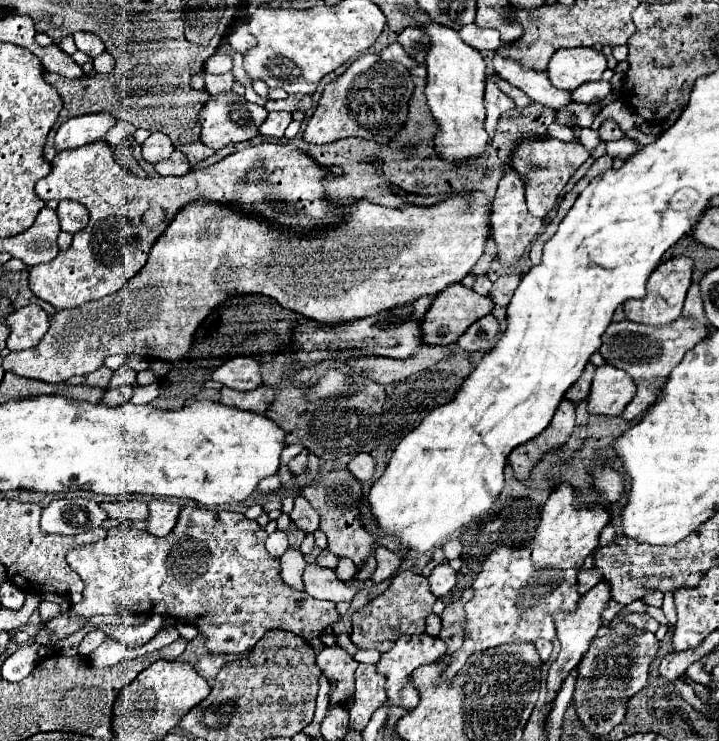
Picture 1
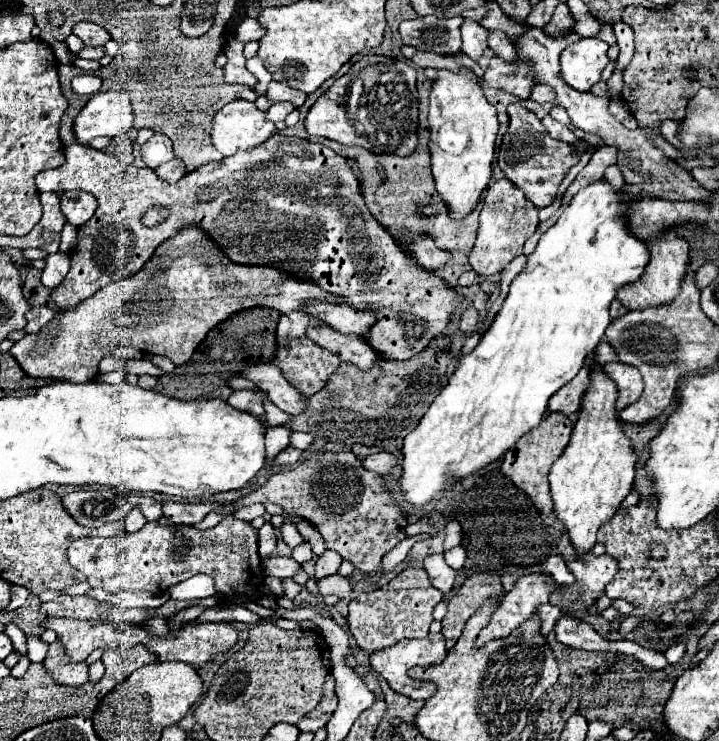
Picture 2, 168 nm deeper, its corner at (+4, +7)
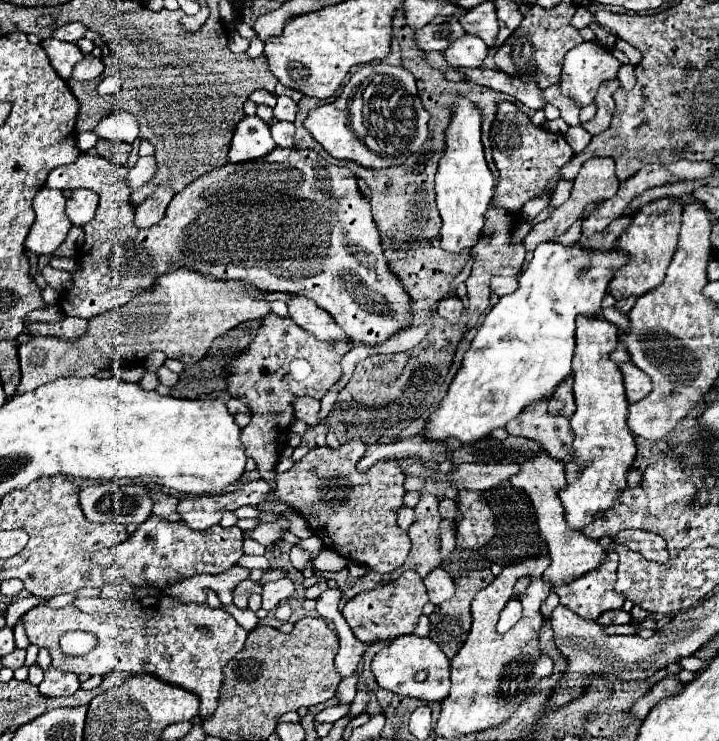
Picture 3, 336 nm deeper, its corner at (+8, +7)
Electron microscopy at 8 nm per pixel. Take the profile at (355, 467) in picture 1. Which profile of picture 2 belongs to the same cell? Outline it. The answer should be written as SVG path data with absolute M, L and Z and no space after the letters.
M377 452L377 454L371 454L369 458L363 460L363 466L365 466L367 470L371 470L371 472L375 472L375 474L381 474L381 476L389 474L397 464L399 464L397 456L389 454L389 452Z

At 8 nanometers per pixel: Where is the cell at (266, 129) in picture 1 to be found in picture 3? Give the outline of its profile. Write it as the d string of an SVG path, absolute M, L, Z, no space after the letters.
M279 96L277 98L277 106L273 108L273 114L277 120L287 120L287 122L293 122L295 120L295 112L297 112L297 104L287 98L287 96Z

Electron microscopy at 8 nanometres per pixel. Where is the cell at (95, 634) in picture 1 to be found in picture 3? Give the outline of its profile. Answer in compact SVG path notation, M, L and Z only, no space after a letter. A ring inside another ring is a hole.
M169 596L143 598L133 604L121 606L109 616L85 614L75 606L57 610L37 606L23 616L23 624L29 642L35 646L45 646L57 670L89 676L105 676L113 670L133 672L133 676L143 672L155 674L165 682L195 692L199 700L203 700L203 718L209 718L215 712L223 680L221 670L239 650L243 650L247 638L247 630L241 628L229 612L221 608L209 608L207 604L185 604ZM203 626L209 628L209 636L201 634L199 628ZM69 630L93 632L99 644L85 656L67 658L61 654L59 638Z

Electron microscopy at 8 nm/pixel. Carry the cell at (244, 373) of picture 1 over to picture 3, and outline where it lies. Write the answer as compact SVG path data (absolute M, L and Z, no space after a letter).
M297 396L293 400L293 410L295 410L295 418L303 420L305 424L317 424L317 412L319 412L319 402L315 398L309 396Z

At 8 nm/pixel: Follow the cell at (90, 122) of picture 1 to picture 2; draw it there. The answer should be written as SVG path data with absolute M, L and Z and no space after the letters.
M97 92L75 120L79 144L89 144L97 136L117 138L133 128L133 110L125 92Z

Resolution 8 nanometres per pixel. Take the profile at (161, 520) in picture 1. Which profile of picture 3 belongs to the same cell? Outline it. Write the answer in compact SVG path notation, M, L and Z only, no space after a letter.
M351 440L337 450L331 448L313 448L299 462L293 464L291 470L275 474L273 484L263 478L243 484L233 492L213 494L213 496L193 496L183 498L177 504L177 512L181 522L185 522L193 530L207 530L219 524L223 512L237 510L245 504L259 504L261 500L277 500L287 504L297 514L301 514L315 536L323 540L323 544L343 558L351 562L359 562L373 572L393 572L403 566L411 542L403 528L397 524L397 512L403 504L405 476L397 468L397 462L377 462L367 472L357 472L355 464L363 456L367 444L361 440Z

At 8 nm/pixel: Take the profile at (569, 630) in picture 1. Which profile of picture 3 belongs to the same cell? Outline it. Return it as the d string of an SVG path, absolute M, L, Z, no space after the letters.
M539 452L533 458L529 458L523 464L519 464L519 472L515 476L511 476L509 482L515 488L523 490L533 502L541 536L545 538L547 548L549 548L551 564L543 572L543 580L551 586L551 590L561 588L565 584L571 584L573 580L585 576L585 572L589 572L589 570L593 570L593 568L603 564L607 552L601 548L601 544L595 542L595 540L585 538L583 532L575 532L575 530L567 528L567 524L563 520L565 518L563 516L563 506L561 506L559 496L557 496L557 490L565 488L565 472L563 472L561 460L549 456L547 452Z

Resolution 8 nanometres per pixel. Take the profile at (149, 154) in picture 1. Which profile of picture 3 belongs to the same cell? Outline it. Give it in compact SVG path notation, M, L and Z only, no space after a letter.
M141 156L135 164L133 170L129 170L129 186L133 190L149 184L153 180L153 176L157 174L157 162L155 156Z

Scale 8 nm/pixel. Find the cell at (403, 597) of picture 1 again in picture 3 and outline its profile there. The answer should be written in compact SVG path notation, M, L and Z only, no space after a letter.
M407 570L397 580L385 586L359 592L345 604L341 614L349 622L357 640L361 640L363 644L377 644L377 642L391 642L405 634L413 634L419 616L423 614L423 606L427 602L429 602L429 594L425 592L423 578L415 570Z

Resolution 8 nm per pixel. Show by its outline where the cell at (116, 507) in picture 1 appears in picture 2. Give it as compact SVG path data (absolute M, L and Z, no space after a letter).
M137 496L135 500L135 506L143 512L143 516L147 518L147 520L159 520L161 516L163 516L163 510L161 510L161 502L157 502L157 500L153 500L153 498L145 498L145 496Z

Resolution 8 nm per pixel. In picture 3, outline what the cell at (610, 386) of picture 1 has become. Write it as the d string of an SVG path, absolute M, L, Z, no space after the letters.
M623 362L623 364L619 364L619 370L621 370L623 380L625 380L625 394L627 394L629 404L641 400L643 396L647 396L651 392L649 376L645 372L641 372L635 364Z

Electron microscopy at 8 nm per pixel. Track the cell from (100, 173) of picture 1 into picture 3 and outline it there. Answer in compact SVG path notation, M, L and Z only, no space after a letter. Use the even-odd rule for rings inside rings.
M275 146L275 150L273 152L269 152L269 154L265 154L261 160L249 160L249 162L241 162L241 164L231 164L231 162L227 162L225 166L221 166L221 168L215 168L213 172L207 172L205 176L199 176L197 180L193 180L193 184L189 184L189 186L185 186L181 192L177 192L175 196L173 196L173 200L171 200L171 204L167 206L167 212L165 212L165 216L163 216L163 220L159 222L159 224L155 224L153 228L137 228L135 224L133 224L133 218L135 218L135 206L131 204L131 188L129 188L129 184L127 184L127 180L125 180L125 176L127 176L127 166L119 166L119 164L115 164L115 162L111 162L111 160L107 160L107 158L103 158L103 156L91 156L91 154L87 154L87 152L81 152L79 154L79 158L73 162L73 164L69 164L69 166L59 166L59 168L55 168L55 170L51 170L49 172L49 176L47 176L47 182L45 182L45 186L49 186L49 188L59 188L59 190L75 190L75 188L89 188L89 190L93 190L93 192L97 192L99 194L99 206L97 206L97 214L95 214L95 218L93 218L93 222L89 222L89 224L85 224L83 226L83 232L85 232L85 240L83 240L83 246L79 248L79 252L77 252L77 262L79 262L79 268L75 270L75 272L71 272L71 280L73 280L73 288L69 288L67 292L63 292L61 294L61 300L59 300L59 304L61 304L61 310L67 314L67 316L77 316L77 318L91 318L91 316L97 316L97 314L103 314L105 310L111 310L111 308L117 308L117 306L123 306L123 304L127 304L133 296L135 296L135 290L137 288L149 288L151 284L153 284L153 280L155 280L155 276L159 276L159 274L163 274L167 268L173 268L173 266L193 266L193 268L201 268L201 272L205 272L205 274L211 274L211 276L215 276L215 278L221 278L221 280L243 280L243 282L247 282L247 284L253 284L253 286L257 286L257 288L261 288L261 290L267 290L267 292L289 292L289 294L299 294L299 296L305 296L305 298L309 298L309 300L313 300L319 308L323 308L323 310L327 310L331 316L333 316L333 320L337 322L337 326L339 328L343 328L343 332L353 340L353 344L363 344L363 346L379 346L379 344L383 344L383 342L387 342L391 336L395 336L397 332L401 332L407 324L409 324L409 320L413 318L413 314L411 314L411 302L409 302L409 294L405 292L405 288L403 288L403 284L401 284L401 280L397 278L397 276L393 276L393 272L389 272L389 264L387 264L387 260L385 260L385 250L381 248L381 236L379 236L379 230L375 228L375 224L373 224L373 216L371 216L371 204L369 204L369 200L359 192L359 186L357 186L357 178L353 176L353 172L349 170L349 168L345 168L345 166L335 166L335 164L329 164L325 158L321 158L315 150L311 150L311 148L305 148L305 150L297 150L297 148L281 148L281 146ZM317 240L329 240L329 246L327 246L327 252L323 252L323 250L319 250L317 248Z

